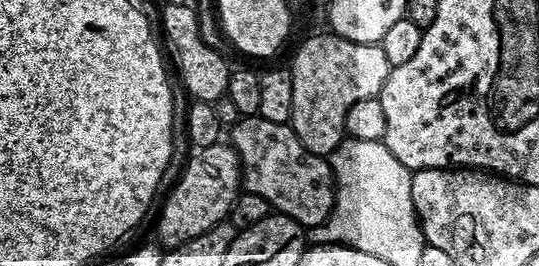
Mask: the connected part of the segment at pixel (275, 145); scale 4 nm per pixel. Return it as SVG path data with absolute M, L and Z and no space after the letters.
M247 115L232 124L228 142L235 149L241 162L241 186L246 191L255 193L255 197L263 197L270 208L278 215L291 217L296 223L308 229L317 227L333 211L333 202L337 196L337 184L333 178L333 165L326 156L311 153L303 141L293 132L289 123L267 121L262 115Z

